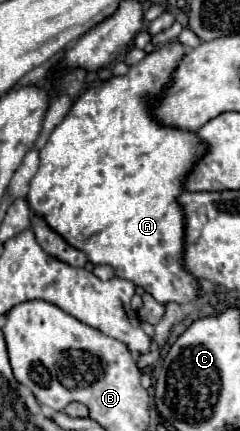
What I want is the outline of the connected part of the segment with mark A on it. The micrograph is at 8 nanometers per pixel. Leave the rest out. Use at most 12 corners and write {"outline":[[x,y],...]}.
{"outline":[[184,44],[80,94],[32,210],[160,304],[200,292],[178,198],[208,152],[154,110]]}

